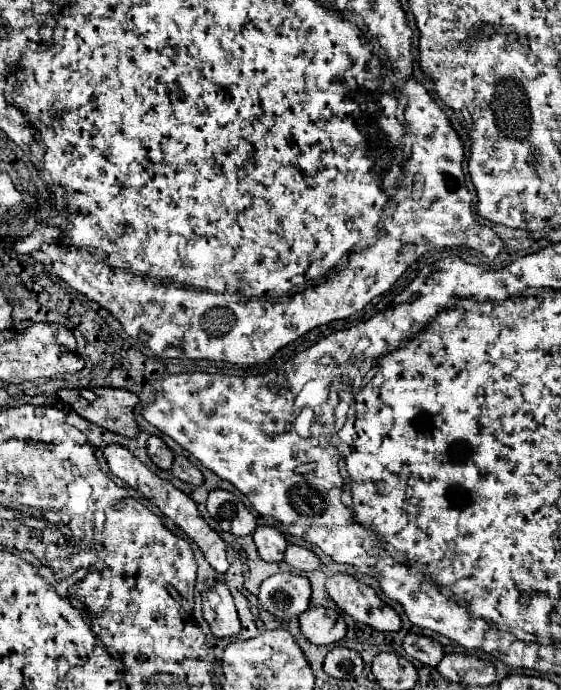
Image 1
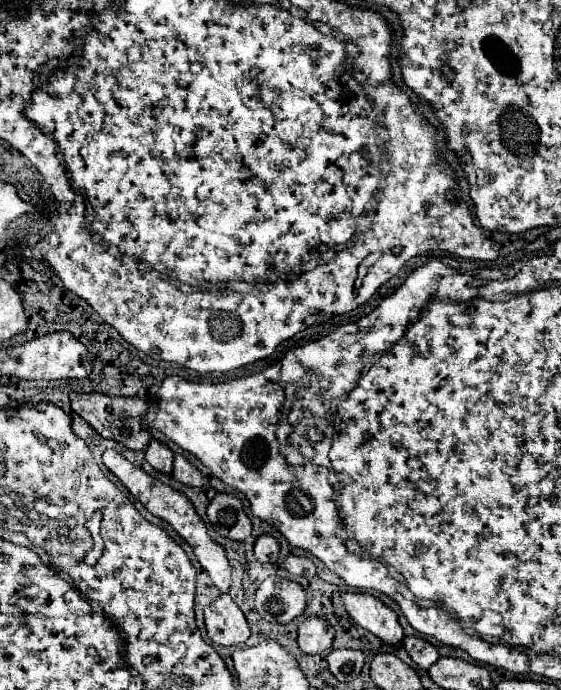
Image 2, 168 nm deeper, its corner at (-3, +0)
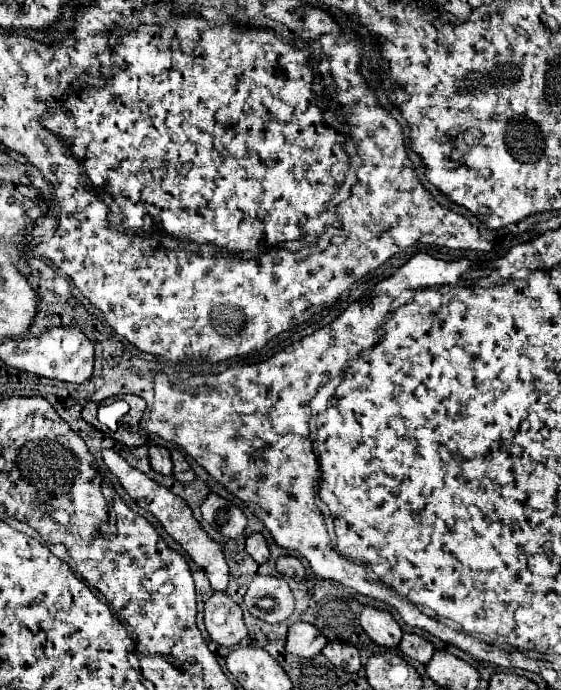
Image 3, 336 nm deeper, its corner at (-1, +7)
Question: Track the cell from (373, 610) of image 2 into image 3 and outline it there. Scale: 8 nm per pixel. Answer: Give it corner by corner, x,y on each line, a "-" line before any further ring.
364,606
360,624
364,632
370,636
370,640
378,646
396,648
402,640
402,628
398,626
398,622
392,618
390,612
376,610
372,606

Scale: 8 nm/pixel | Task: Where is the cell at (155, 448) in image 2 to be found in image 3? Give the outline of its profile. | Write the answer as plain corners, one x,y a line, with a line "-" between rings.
150,446
150,466
152,470
156,470
158,474
172,474
172,460
170,460
170,452
162,446

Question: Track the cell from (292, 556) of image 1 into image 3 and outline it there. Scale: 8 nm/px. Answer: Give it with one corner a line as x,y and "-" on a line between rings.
280,556
276,560
276,570
288,578
304,578
306,576
306,570
296,556

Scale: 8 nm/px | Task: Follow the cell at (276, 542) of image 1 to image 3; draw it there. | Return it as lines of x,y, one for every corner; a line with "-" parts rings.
250,534
246,538
246,552
258,562
258,564
264,564
268,562
268,544
266,544
266,538
262,534

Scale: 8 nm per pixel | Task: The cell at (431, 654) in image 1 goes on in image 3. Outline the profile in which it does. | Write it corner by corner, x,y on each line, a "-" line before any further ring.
404,634
404,638
402,638
398,648
400,648
400,652
404,656
408,656
412,660
418,660
422,664
430,662
430,658
434,654
434,646
426,638
422,638
418,634

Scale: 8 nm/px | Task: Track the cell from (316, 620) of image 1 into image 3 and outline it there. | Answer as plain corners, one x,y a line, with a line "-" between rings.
296,622
288,630
288,644
286,650
298,658
314,658
322,652
322,648
328,644
328,640
322,636
322,632
306,622

